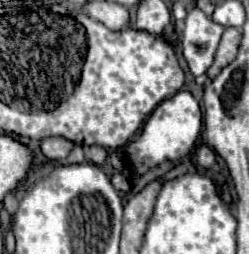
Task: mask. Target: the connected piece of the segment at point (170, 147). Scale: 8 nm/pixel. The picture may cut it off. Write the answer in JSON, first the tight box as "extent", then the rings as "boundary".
{"extent":[125,92,201,174],"boundary":[[[177,92],[175,96],[159,104],[159,108],[145,122],[141,134],[131,144],[125,146],[125,160],[135,174],[147,172],[149,168],[167,160],[181,160],[197,142],[197,138],[191,136],[199,136],[199,132],[201,132],[199,102],[191,96],[191,92]]]}

